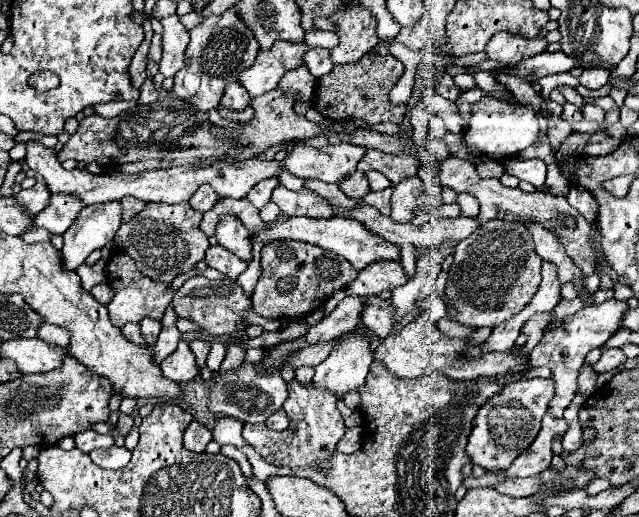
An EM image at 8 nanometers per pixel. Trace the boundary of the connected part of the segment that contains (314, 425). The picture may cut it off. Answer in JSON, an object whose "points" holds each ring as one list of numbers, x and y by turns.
{"points":[[297,378,287,382,287,390,289,390,289,396,287,396,283,408,295,428,289,432,275,432,275,430,265,428,263,424,245,424,243,438,269,464,289,466,289,468,321,464,335,452,337,442,345,434,345,420,343,420,341,412,337,410,337,396,333,396,333,392,329,392,329,390,315,388,313,384,301,384]]}

